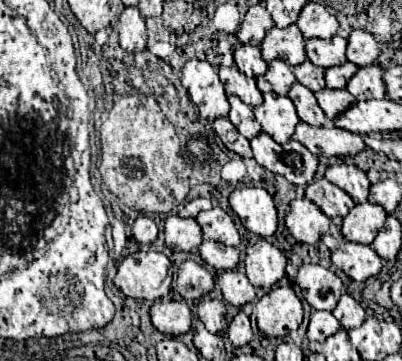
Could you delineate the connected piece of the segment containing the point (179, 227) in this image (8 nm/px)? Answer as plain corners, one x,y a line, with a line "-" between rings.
167,216
165,220
165,246
181,252
195,252
201,246
201,228
195,218

